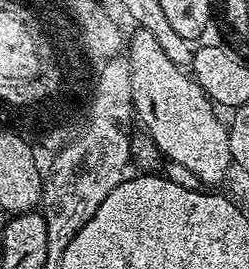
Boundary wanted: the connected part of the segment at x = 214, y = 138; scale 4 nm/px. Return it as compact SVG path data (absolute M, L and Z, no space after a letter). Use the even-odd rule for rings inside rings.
M140 27L132 31L133 38L127 41L127 60L136 120L145 124L144 132L153 140L164 160L166 157L191 176L198 177L202 186L217 187L233 165L226 122L217 118L218 110L199 83L186 70L167 59L163 47L159 47L159 39L155 39L151 31Z

